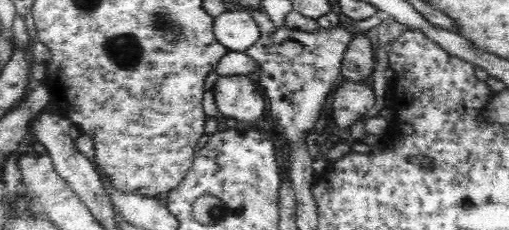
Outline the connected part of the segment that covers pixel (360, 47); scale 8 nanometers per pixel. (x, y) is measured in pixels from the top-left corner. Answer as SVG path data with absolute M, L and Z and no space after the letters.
M366 33L358 34L345 49L340 74L346 81L372 85L376 67L374 57L375 51Z

